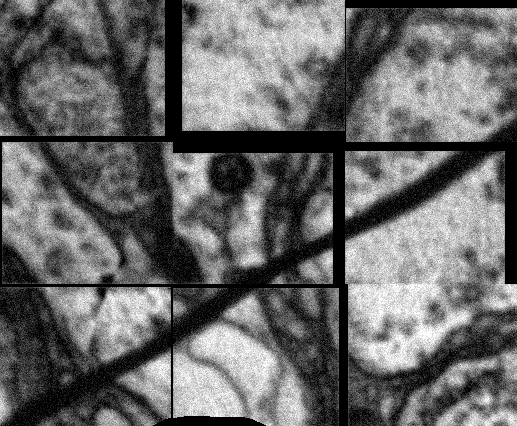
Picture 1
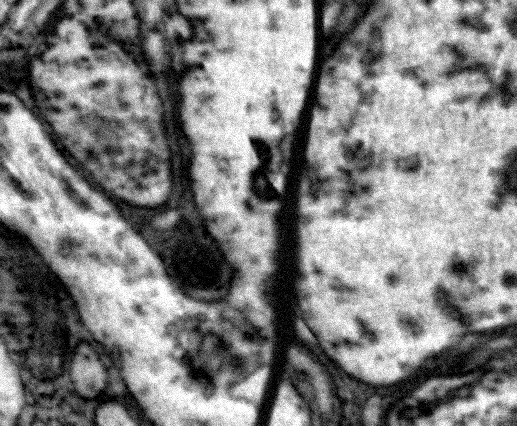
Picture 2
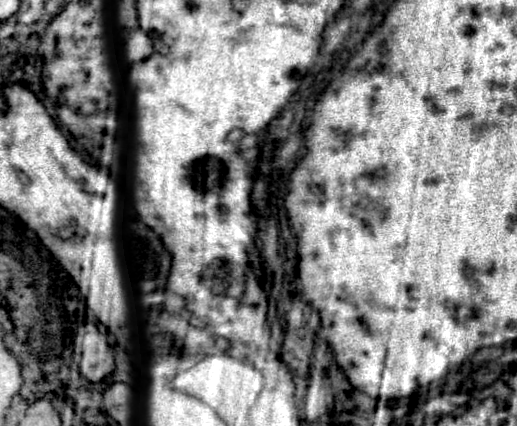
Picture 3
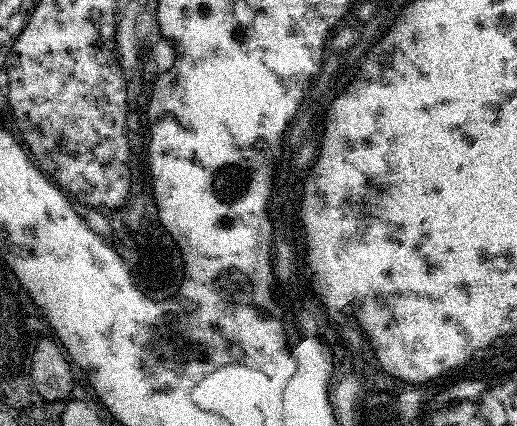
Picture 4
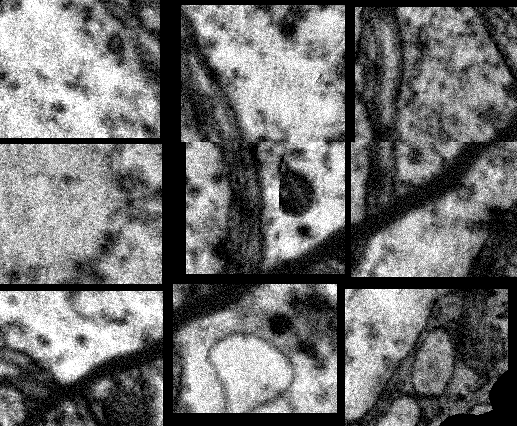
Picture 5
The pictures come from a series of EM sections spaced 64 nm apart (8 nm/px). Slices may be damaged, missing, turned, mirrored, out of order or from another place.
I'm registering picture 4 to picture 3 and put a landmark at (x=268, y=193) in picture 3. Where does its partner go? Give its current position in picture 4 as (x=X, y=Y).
(x=282, y=201)

